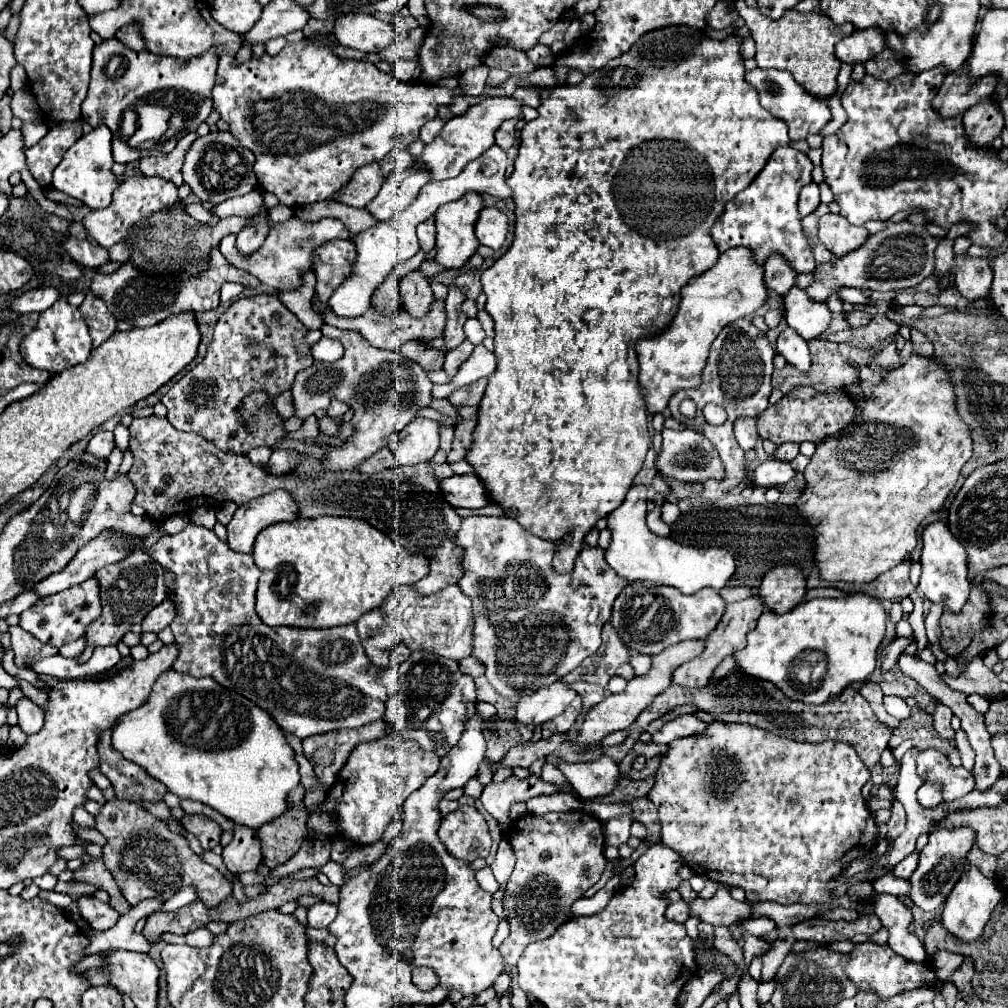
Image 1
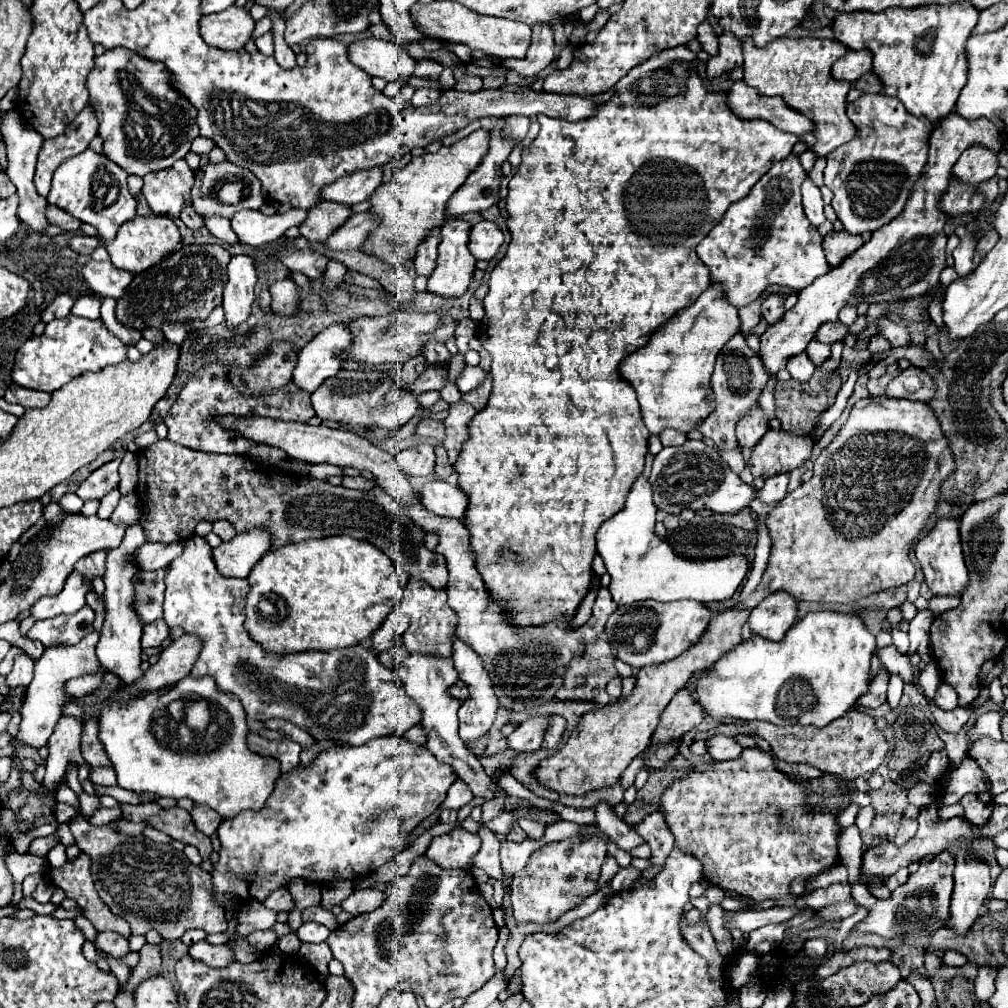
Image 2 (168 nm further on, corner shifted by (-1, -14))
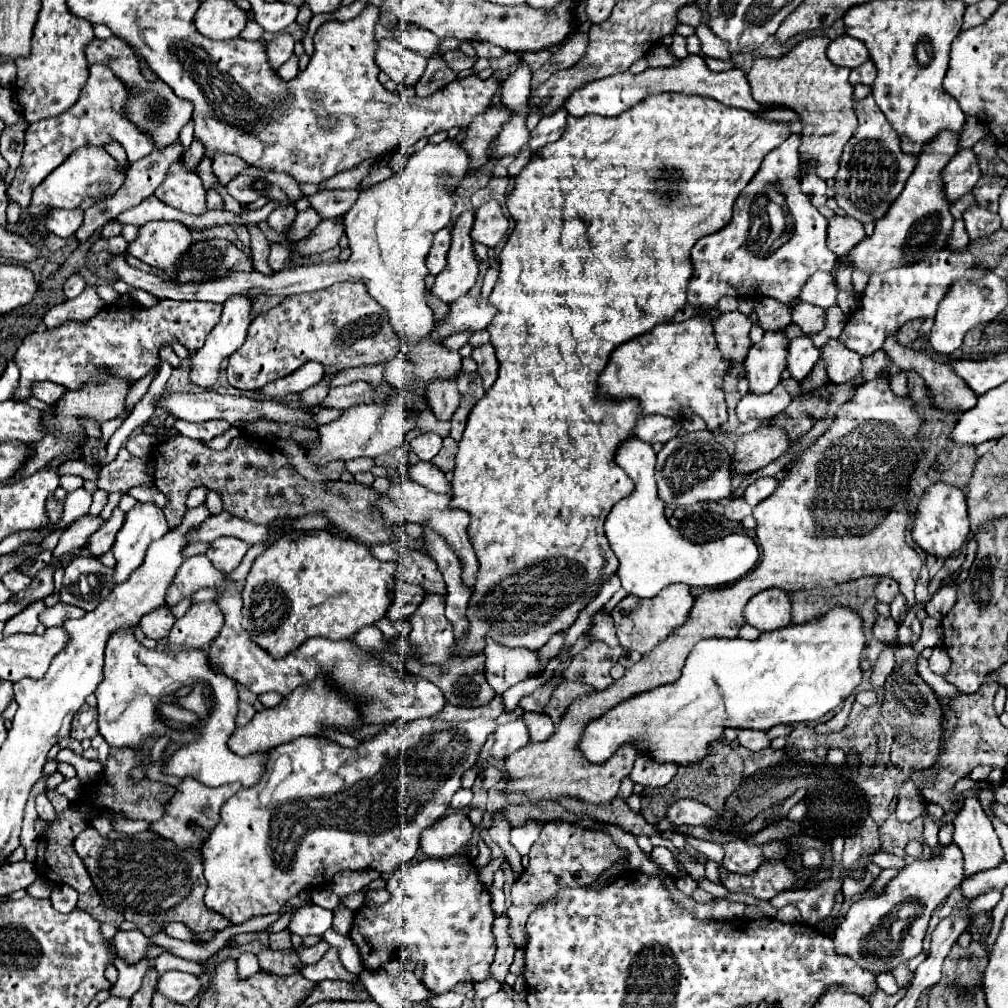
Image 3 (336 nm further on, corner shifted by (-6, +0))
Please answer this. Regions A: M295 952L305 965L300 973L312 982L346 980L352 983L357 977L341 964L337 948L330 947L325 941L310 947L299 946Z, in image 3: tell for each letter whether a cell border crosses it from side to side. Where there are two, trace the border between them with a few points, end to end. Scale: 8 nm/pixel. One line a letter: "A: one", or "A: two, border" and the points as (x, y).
A: two, border (330, 947), (320, 959), (305, 965)

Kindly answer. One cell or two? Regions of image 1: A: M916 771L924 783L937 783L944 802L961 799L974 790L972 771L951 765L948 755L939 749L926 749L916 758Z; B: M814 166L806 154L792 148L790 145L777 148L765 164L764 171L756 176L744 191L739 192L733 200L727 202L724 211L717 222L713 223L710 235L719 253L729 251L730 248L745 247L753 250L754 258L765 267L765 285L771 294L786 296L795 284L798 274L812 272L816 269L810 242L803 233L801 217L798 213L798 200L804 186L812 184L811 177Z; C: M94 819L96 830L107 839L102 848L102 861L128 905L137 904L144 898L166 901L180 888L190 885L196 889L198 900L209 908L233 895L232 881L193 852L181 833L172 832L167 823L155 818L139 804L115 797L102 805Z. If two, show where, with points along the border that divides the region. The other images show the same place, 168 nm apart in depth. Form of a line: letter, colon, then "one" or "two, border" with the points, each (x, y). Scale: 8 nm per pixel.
A: one
B: two, border (764, 264), (773, 253), (780, 253), (798, 273)
C: one

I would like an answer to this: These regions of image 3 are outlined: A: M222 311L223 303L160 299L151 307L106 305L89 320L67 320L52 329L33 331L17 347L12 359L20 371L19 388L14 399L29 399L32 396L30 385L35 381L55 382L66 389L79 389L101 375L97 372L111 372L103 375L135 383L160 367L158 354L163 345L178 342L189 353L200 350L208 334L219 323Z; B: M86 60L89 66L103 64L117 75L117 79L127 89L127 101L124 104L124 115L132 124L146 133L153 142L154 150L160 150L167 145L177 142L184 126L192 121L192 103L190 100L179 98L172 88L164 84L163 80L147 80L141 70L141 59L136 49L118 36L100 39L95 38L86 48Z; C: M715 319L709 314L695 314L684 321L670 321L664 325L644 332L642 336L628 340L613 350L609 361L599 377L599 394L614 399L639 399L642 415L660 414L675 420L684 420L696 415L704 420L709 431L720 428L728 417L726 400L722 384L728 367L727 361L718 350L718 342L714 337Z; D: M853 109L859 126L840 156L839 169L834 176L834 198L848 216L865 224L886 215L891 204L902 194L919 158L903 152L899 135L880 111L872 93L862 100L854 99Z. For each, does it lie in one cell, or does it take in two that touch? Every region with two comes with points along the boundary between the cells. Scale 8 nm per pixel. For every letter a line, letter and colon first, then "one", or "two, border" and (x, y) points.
A: one
B: one
C: one
D: one

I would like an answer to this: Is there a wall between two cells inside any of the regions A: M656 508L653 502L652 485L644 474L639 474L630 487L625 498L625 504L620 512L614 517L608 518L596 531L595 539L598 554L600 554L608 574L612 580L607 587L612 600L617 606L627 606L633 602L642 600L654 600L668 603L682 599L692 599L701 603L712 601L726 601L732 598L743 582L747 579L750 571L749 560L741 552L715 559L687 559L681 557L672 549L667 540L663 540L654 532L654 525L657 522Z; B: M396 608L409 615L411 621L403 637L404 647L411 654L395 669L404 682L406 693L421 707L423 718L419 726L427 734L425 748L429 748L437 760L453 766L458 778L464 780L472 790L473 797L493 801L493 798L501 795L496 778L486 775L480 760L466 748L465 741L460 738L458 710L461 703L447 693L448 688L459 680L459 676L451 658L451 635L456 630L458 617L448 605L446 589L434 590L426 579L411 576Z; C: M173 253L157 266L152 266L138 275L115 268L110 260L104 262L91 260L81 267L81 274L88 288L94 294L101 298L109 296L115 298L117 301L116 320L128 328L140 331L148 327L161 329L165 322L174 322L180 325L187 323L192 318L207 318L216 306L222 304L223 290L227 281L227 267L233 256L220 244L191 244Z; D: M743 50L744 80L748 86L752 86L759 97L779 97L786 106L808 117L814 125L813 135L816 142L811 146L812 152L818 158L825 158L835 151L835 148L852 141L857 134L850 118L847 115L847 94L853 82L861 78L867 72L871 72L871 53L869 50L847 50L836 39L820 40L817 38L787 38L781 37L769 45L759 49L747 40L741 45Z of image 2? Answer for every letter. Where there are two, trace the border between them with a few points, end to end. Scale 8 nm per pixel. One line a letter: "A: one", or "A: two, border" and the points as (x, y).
A: one
B: two, border (411, 653), (440, 654), (443, 657), (450, 657)
C: two, border (133, 275), (124, 295), (116, 300)
D: two, border (847, 51), (832, 64), (830, 72), (834, 78), (847, 80), (851, 83)

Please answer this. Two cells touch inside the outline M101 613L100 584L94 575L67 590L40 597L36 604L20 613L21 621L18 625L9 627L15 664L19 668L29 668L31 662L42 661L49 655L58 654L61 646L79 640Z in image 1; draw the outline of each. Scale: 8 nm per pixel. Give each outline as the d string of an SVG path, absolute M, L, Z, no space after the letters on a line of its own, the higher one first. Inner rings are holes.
M93 575L88 580L67 588L67 590L57 592L52 596L40 597L36 604L20 613L19 618L21 621L19 621L18 626L44 644L59 649L67 642L79 640L87 631L87 627L95 622L101 616L101 613L100 584Z
M18 625L9 627L8 633L11 634L10 641L14 652L14 661L19 668L29 668L31 662L42 661L49 655L58 654L58 649L44 644Z

